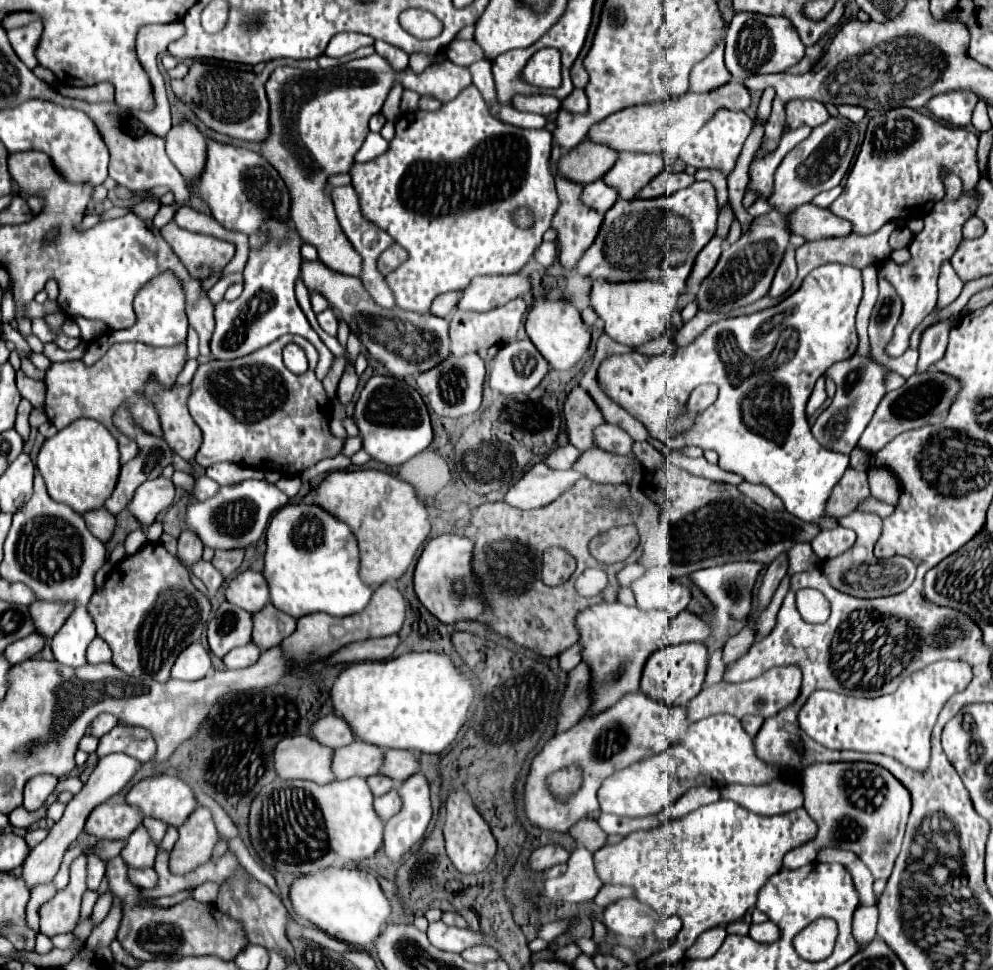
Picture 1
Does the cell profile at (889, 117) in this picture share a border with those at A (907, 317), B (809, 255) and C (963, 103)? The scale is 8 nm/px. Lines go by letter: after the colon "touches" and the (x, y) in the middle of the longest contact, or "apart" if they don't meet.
A: touches (941, 199)
B: touches (872, 232)
C: touches (959, 126)

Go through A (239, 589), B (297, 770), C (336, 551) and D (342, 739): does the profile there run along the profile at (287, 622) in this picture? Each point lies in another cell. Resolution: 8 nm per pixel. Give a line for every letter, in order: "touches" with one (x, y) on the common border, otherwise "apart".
A: touches (262, 608)
B: apart
C: touches (282, 611)
D: apart

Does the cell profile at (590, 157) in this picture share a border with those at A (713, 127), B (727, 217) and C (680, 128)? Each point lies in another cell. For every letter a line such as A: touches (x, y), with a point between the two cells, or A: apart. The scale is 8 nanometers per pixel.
A: apart
B: apart
C: touches (604, 143)

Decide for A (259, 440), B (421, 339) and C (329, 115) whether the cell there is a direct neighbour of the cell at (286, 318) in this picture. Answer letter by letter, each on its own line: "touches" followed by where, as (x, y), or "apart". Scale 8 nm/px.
A: touches (273, 341)
B: touches (299, 269)
C: touches (296, 231)

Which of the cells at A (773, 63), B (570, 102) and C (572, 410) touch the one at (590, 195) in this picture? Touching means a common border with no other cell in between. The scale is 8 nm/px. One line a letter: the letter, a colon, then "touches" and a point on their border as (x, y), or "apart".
A: apart
B: apart
C: apart

